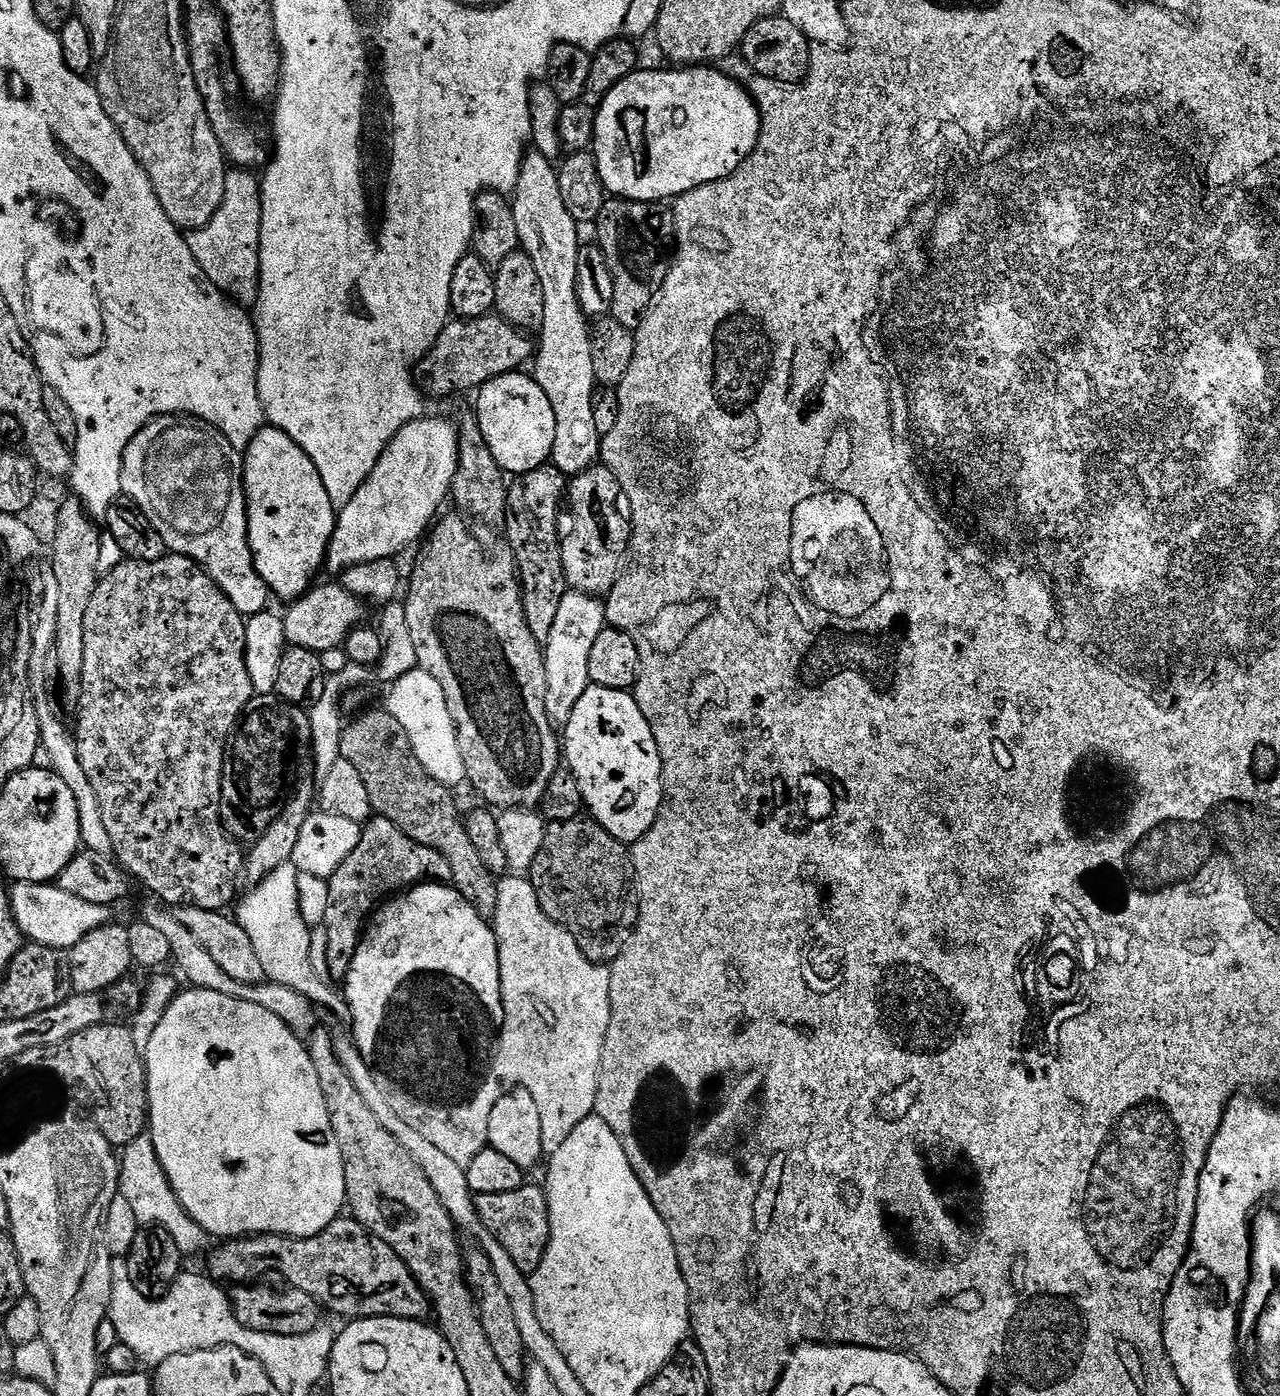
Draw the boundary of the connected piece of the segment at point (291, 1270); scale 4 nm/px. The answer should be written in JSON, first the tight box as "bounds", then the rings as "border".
{"bounds":[206,1219,429,1322],"border":[[[356,1219],[335,1220],[326,1226],[326,1230],[313,1236],[252,1234],[217,1244],[207,1253],[206,1272],[221,1285],[248,1286],[267,1272],[277,1272],[287,1287],[310,1294],[321,1309],[328,1311],[329,1308],[336,1316],[357,1320],[371,1316],[421,1322],[429,1319],[429,1298],[406,1263]]]}

